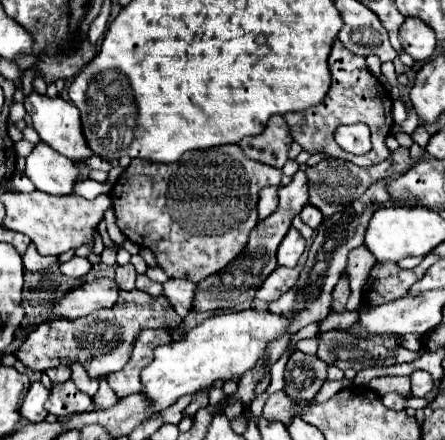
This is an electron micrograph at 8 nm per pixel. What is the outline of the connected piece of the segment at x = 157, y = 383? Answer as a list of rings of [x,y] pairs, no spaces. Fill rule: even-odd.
[[[248,309],[240,313],[214,315],[190,329],[186,337],[154,349],[154,361],[140,373],[140,393],[150,403],[152,411],[160,413],[162,409],[174,405],[182,395],[192,395],[204,387],[210,387],[218,379],[228,381],[234,375],[242,377],[256,365],[258,357],[266,353],[268,341],[282,337],[288,325],[288,317],[274,315],[270,311]]]

